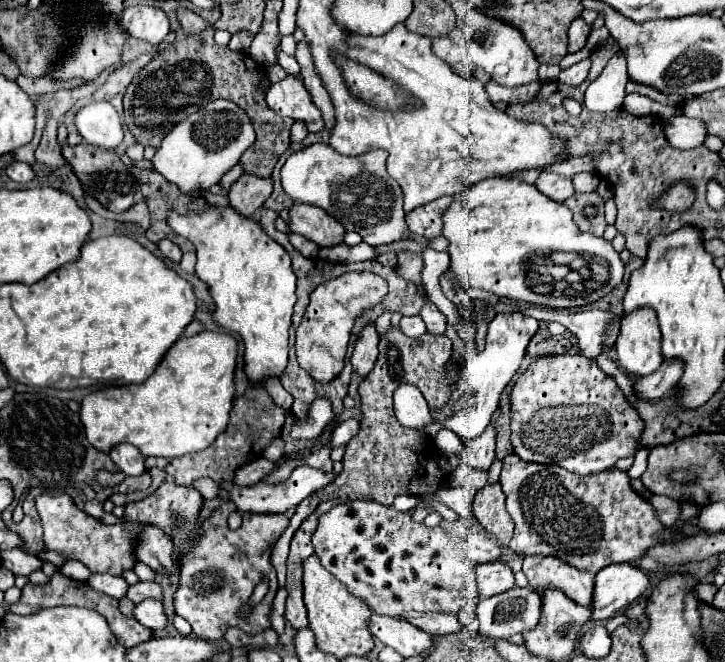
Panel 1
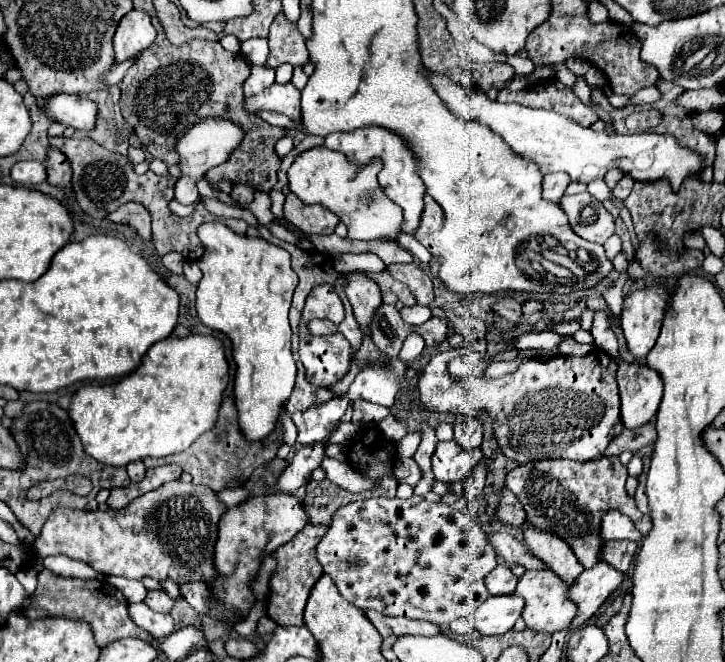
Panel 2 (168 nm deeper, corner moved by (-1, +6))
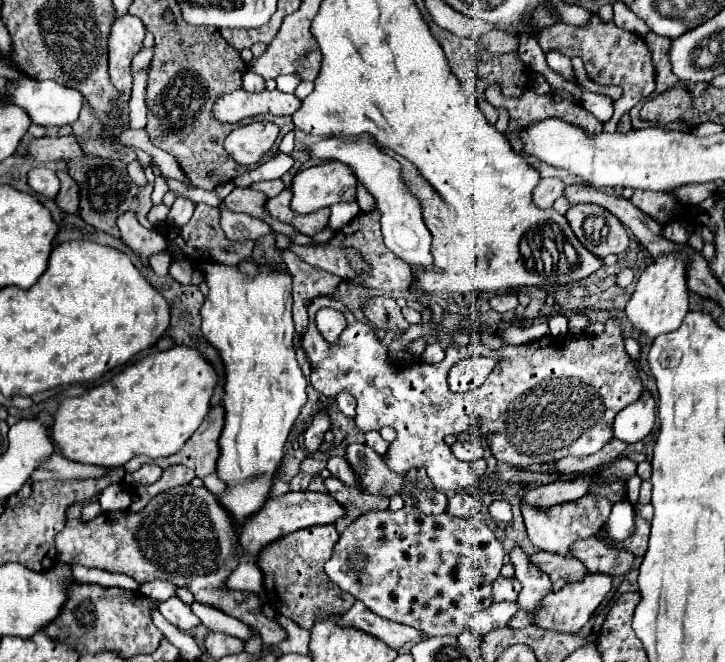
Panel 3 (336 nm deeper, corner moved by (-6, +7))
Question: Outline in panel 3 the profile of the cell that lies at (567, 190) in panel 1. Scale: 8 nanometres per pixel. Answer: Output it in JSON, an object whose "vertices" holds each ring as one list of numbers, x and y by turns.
{"vertices":[[544,178,540,186,532,190,532,200,538,208,552,208,554,200,560,198,564,192,564,184,558,178]]}

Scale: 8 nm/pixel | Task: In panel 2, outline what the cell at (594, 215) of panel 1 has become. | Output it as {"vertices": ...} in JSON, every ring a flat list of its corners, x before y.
{"vertices":[[587,191,579,195,565,195,559,205,567,213,569,223,579,237,603,245,615,233,613,217,603,203]]}

